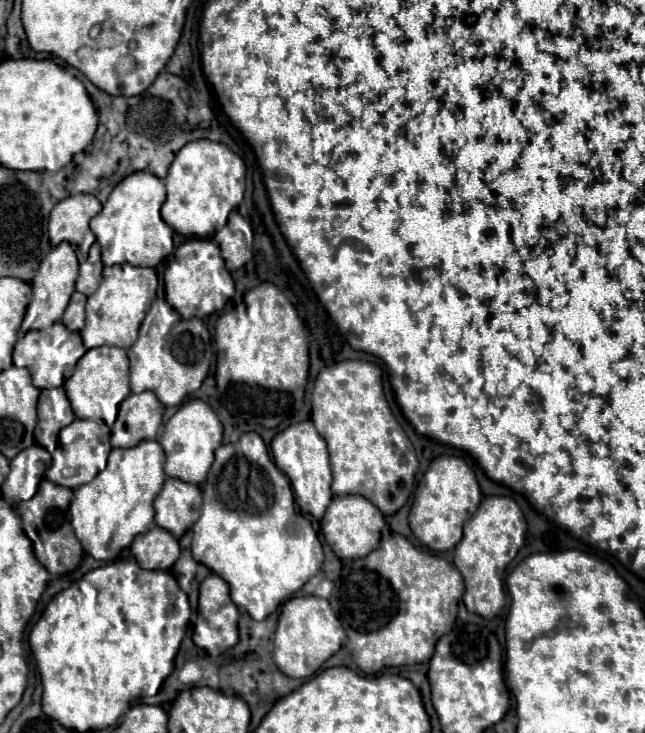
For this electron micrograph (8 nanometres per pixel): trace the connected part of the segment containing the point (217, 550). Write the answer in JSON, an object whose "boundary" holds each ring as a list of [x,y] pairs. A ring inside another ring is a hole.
{"boundary":[[[246,432],[236,444],[226,444],[216,450],[216,460],[202,484],[202,512],[194,524],[192,558],[208,566],[230,586],[232,602],[250,614],[252,620],[264,620],[284,600],[298,592],[322,566],[322,544],[310,520],[296,510],[290,480],[276,468],[260,434]]]}

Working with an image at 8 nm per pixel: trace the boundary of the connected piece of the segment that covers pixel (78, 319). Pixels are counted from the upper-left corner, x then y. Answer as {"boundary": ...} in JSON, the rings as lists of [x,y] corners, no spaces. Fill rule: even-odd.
{"boundary":[[[74,292],[70,298],[70,304],[62,316],[62,322],[68,330],[82,330],[84,328],[84,308],[86,308],[86,296],[80,292]]]}

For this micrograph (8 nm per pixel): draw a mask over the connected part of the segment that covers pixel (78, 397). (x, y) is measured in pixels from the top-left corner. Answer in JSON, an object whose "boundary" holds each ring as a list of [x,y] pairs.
{"boundary":[[[100,346],[88,350],[76,364],[76,372],[72,374],[72,378],[64,382],[64,390],[68,394],[72,410],[76,412],[76,418],[104,420],[108,426],[112,426],[118,414],[118,406],[130,394],[128,378],[130,378],[130,366],[126,350],[114,346]]]}

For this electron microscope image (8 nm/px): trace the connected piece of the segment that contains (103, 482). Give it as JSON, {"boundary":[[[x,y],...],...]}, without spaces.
{"boundary":[[[144,440],[126,450],[114,448],[108,456],[108,466],[98,473],[84,486],[70,488],[74,492],[70,520],[84,552],[96,560],[114,560],[132,544],[134,536],[154,526],[152,500],[160,492],[166,478],[164,450],[156,440]]]}

